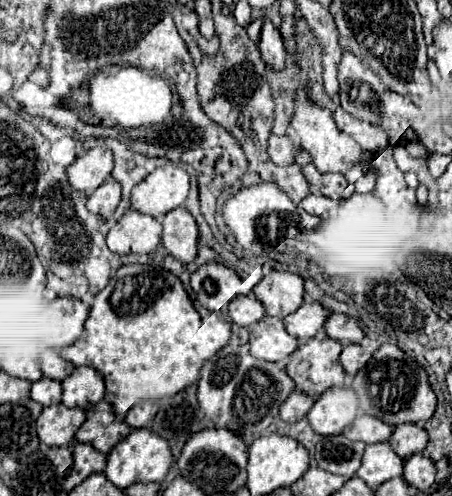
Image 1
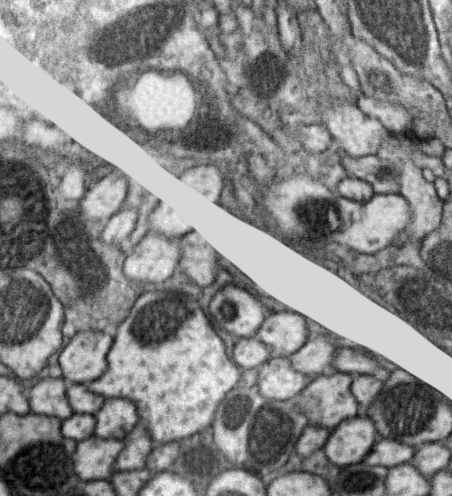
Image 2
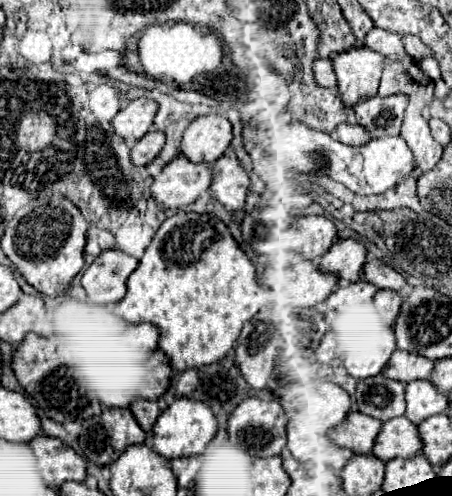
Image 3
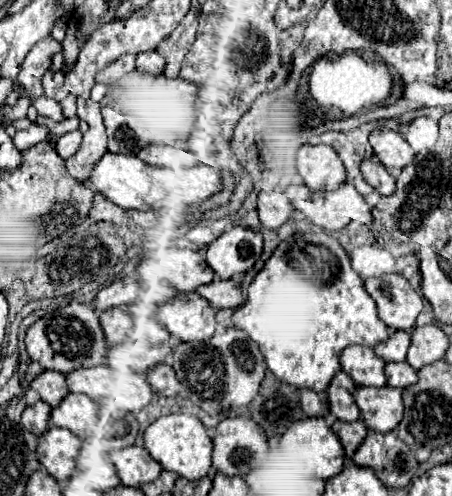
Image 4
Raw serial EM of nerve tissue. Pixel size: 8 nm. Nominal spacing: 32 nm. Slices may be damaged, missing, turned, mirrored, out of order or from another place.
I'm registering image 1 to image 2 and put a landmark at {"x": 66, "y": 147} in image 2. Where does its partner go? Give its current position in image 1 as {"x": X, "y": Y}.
{"x": 61, "y": 112}

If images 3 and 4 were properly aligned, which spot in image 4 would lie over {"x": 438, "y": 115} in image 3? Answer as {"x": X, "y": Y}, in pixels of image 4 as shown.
{"x": 72, "y": 129}

